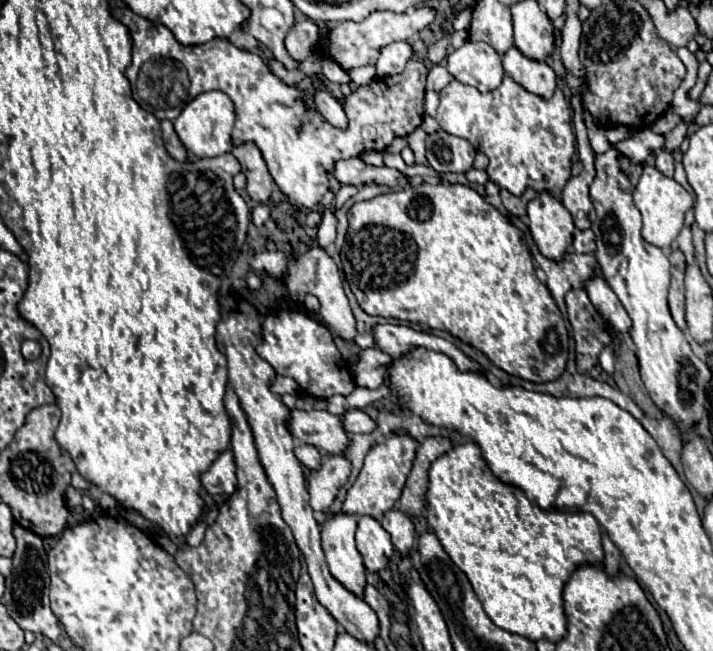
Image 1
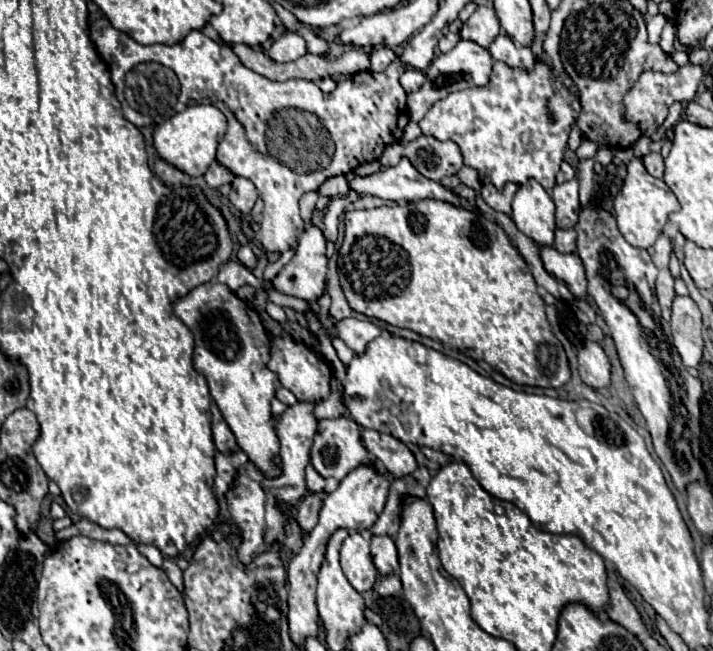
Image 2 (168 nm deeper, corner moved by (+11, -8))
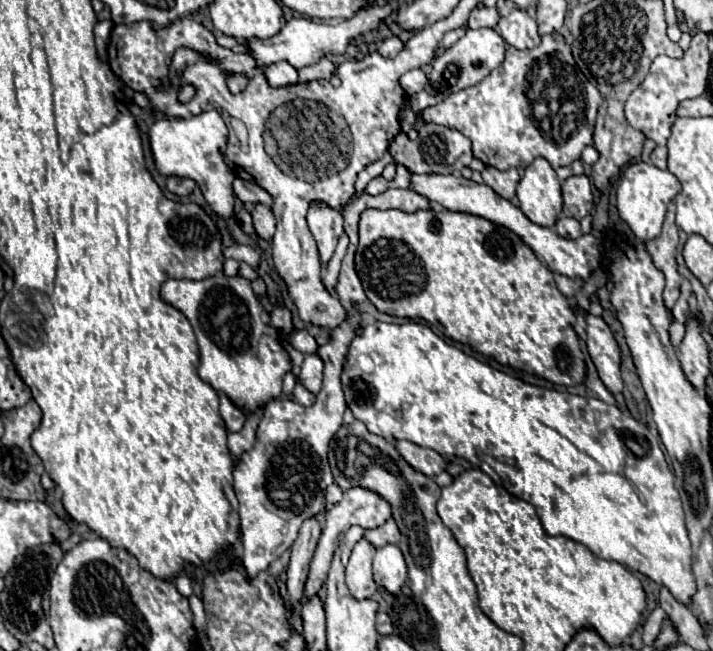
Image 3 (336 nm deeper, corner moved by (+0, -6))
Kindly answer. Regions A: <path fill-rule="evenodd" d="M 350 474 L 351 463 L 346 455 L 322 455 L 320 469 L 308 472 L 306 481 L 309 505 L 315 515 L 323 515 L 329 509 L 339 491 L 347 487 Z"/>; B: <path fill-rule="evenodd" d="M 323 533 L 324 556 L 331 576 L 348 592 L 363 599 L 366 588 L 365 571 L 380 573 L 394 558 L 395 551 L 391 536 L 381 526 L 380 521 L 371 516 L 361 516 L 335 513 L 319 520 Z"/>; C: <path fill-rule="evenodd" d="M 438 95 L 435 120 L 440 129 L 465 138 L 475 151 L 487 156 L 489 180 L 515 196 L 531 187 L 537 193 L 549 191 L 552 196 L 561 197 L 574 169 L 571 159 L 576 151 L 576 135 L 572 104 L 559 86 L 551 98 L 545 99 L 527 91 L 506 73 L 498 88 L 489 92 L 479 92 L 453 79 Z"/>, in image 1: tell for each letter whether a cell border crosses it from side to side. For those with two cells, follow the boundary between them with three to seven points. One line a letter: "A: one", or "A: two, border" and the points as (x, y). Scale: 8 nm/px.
A: one
B: two, border (357, 517), (354, 544), (366, 569)
C: one

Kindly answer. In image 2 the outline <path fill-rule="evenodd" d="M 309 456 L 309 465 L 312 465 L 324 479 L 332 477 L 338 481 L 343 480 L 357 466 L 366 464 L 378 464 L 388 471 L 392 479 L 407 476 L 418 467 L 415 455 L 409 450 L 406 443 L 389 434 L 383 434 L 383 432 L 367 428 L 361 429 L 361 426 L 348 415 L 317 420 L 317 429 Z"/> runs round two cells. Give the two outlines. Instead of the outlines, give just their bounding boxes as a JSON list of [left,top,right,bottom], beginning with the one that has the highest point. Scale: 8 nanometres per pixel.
[[309,415,376,481],[360,428,417,479]]

